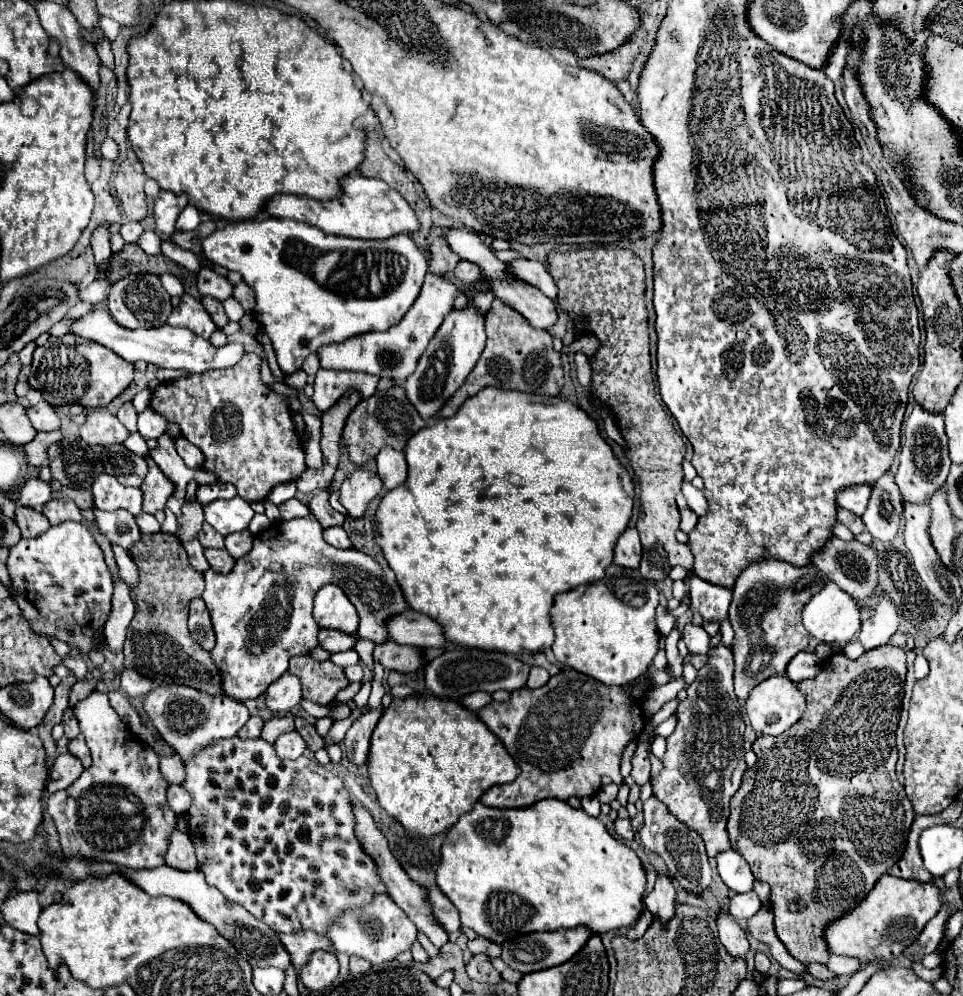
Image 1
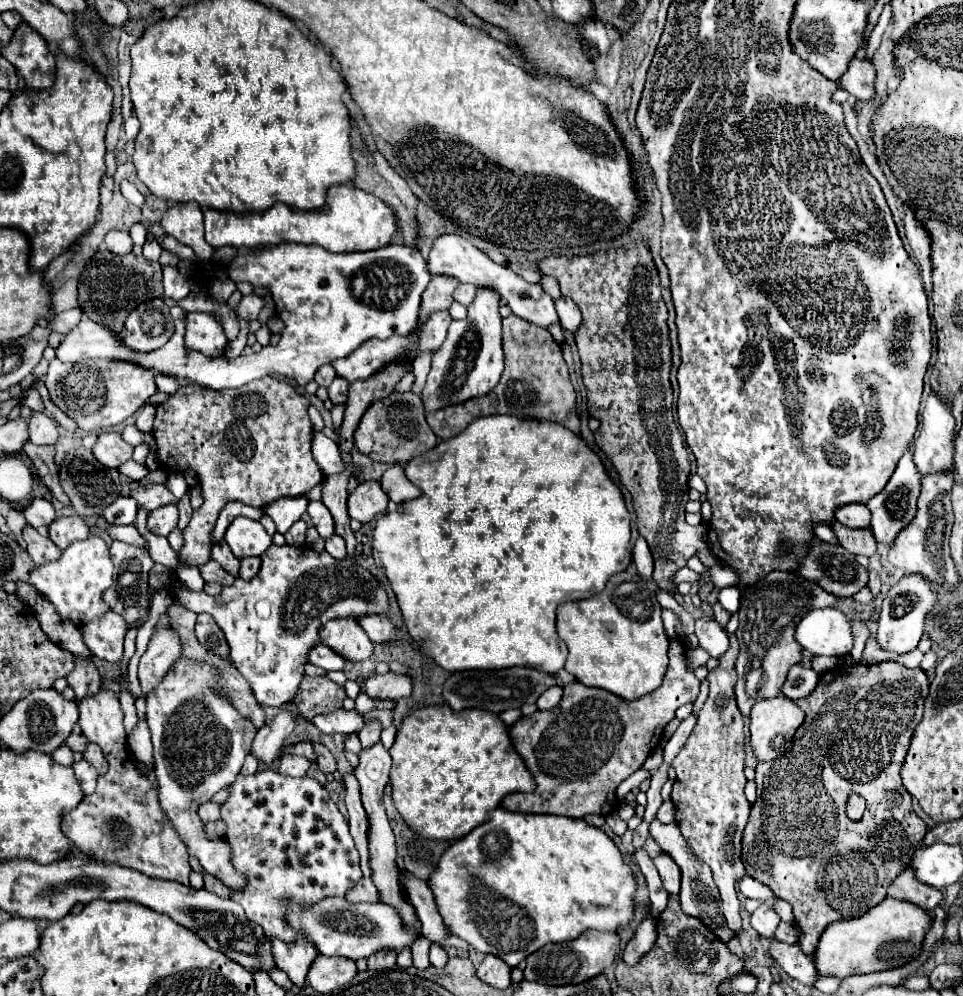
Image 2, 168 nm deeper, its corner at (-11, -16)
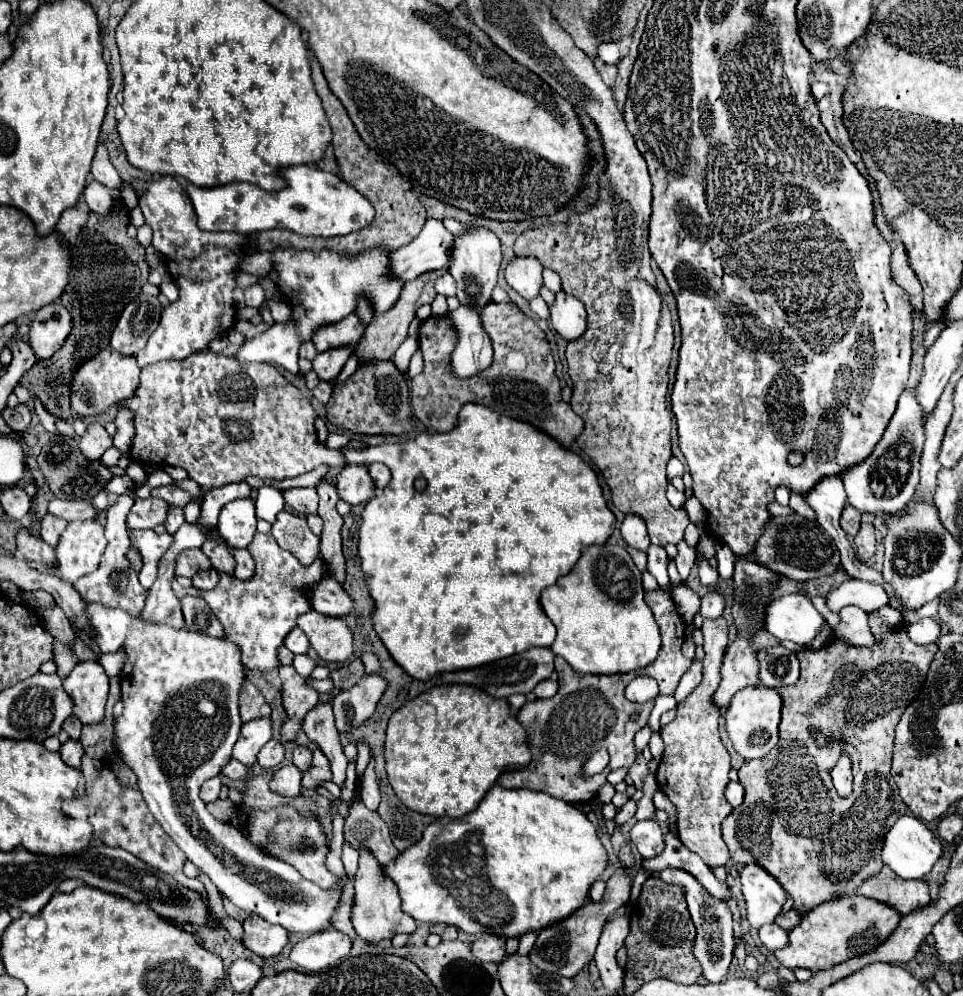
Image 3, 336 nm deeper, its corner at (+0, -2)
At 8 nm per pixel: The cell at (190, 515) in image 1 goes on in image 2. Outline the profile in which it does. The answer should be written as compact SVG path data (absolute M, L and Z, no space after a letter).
M265 376L249 382L239 390L223 390L223 392L207 392L205 388L195 388L195 384L187 384L169 396L167 402L157 406L153 436L157 440L157 460L167 470L185 472L193 468L199 476L199 484L203 490L203 504L193 512L191 522L183 530L185 544L179 552L179 558L189 566L201 568L211 558L213 528L219 516L219 510L231 502L239 500L253 508L265 508L271 502L283 496L303 496L315 484L323 480L323 472L315 464L311 456L311 422L307 416L309 400L295 392L287 382L277 380L273 376Z

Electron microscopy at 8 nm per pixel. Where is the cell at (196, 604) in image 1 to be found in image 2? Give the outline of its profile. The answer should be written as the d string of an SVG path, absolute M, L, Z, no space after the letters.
M199 614L197 616L197 626L195 626L195 634L197 640L213 654L227 658L229 656L229 644L223 636L223 632L219 630L219 626L215 624L215 620L209 614Z

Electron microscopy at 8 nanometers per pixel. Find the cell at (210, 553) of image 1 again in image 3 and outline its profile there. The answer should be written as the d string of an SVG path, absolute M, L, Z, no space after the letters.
M188 548L188 550L182 550L178 556L176 556L176 568L174 568L174 574L176 576L186 576L186 578L192 578L196 572L208 568L208 558L204 558L202 550L200 548Z

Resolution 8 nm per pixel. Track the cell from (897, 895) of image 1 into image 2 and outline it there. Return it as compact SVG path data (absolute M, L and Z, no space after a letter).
M887 898L883 904L871 908L871 912L855 918L831 924L819 940L815 952L815 966L823 976L855 976L893 970L913 962L921 954L921 946L927 930L931 928L931 914L911 902Z

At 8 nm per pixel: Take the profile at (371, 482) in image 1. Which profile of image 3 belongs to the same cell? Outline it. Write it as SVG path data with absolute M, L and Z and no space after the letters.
M348 464L340 470L336 478L336 490L340 498L352 506L368 502L374 498L374 486L372 478L368 474L368 466L364 464Z

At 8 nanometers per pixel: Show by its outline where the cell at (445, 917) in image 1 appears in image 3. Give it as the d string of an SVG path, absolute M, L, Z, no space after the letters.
M356 800L350 806L350 814L344 822L344 842L356 850L372 852L380 864L390 862L398 854L384 820L378 812L368 810L362 800Z

